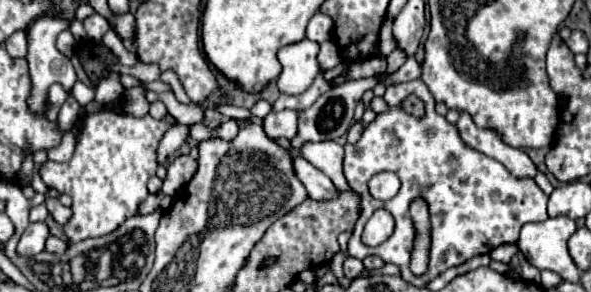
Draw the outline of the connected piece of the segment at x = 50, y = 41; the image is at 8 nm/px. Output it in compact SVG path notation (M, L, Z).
M39 17L39 19L35 19L35 23L31 25L29 35L27 35L27 39L29 39L27 63L29 63L29 75L31 75L31 93L29 93L29 99L27 99L27 107L37 117L45 113L49 85L61 83L69 91L75 85L75 81L77 81L77 75L75 75L75 69L73 69L71 61L65 55L61 55L61 53L53 53L55 39L57 39L57 35L63 29L69 29L69 21L55 19L55 17Z

